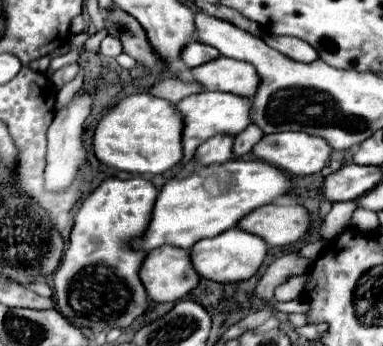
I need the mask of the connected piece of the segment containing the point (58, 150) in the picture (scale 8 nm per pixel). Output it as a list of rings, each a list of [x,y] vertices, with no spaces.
[[[81,91],[71,99],[69,105],[57,111],[53,123],[47,129],[47,139],[49,139],[49,151],[47,151],[47,171],[45,171],[45,187],[49,191],[61,191],[71,185],[75,179],[77,167],[85,161],[85,149],[81,145],[81,133],[83,133],[83,123],[87,115],[91,113],[93,97],[89,91]]]

